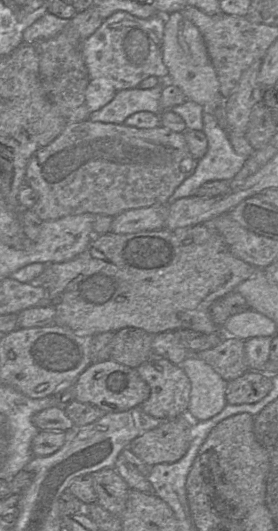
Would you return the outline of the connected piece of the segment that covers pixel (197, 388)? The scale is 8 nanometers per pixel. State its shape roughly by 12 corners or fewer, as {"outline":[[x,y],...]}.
{"outline":[[195,355],[186,415],[204,421],[227,404],[228,382]]}

